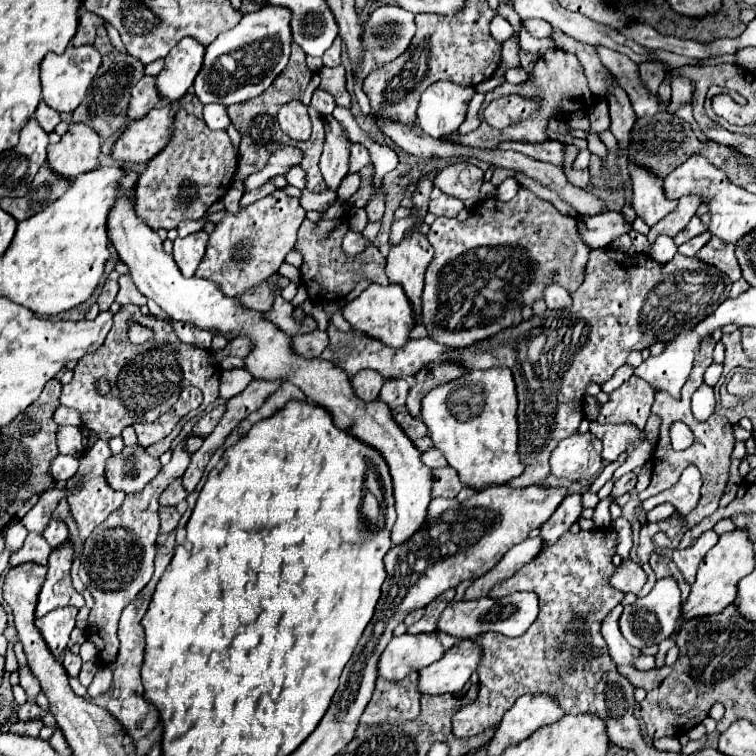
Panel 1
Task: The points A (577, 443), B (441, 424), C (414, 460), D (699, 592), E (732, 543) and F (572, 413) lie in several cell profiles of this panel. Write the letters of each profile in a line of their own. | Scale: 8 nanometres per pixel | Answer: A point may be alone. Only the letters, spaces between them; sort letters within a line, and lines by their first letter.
A
B
C
D E
F

